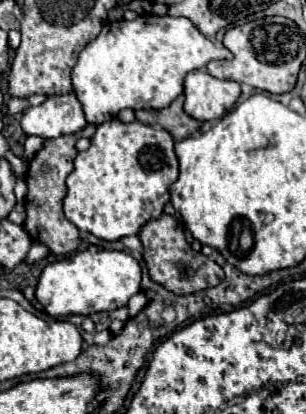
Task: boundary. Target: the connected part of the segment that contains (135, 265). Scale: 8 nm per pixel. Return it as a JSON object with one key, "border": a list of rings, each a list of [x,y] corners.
{"border":[[[99,250],[77,252],[71,258],[63,258],[45,266],[35,296],[43,304],[49,316],[69,314],[95,314],[127,306],[129,298],[141,290],[141,266],[129,252]]]}

